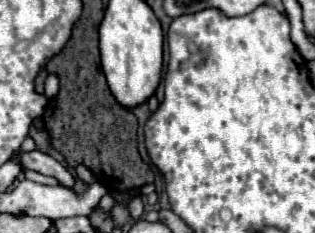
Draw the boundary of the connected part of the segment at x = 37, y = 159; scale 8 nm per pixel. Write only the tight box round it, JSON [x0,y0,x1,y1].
[22,151,76,189]

